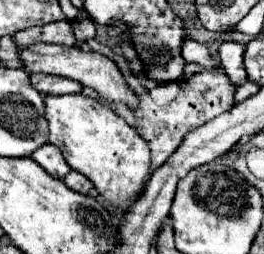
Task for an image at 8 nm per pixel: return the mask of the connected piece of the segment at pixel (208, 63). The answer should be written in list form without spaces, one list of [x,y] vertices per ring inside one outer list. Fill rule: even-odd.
[[[184,39],[182,57],[184,57],[186,61],[194,61],[194,63],[202,65],[204,69],[216,67],[216,63],[212,61],[212,57],[210,57],[210,53],[208,53],[208,47],[202,45],[202,43],[196,43],[196,41],[192,41],[192,39]]]

